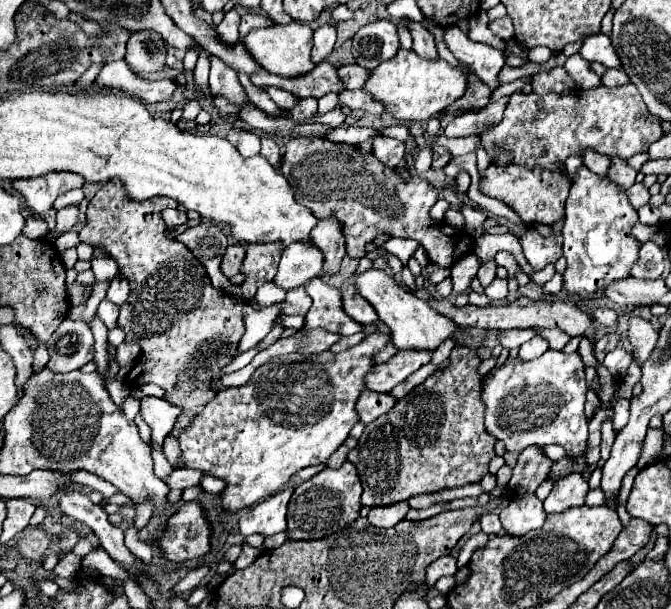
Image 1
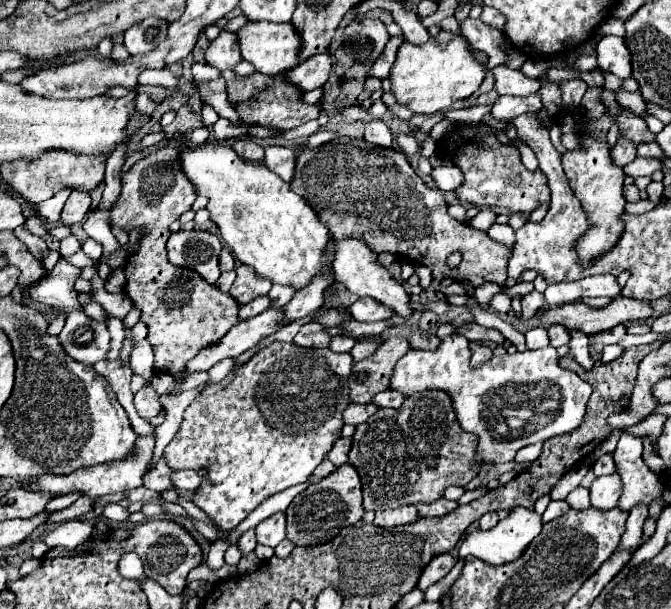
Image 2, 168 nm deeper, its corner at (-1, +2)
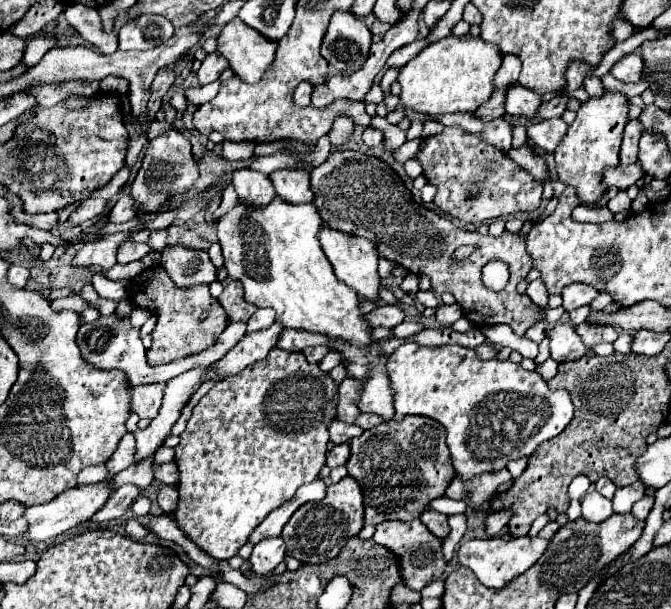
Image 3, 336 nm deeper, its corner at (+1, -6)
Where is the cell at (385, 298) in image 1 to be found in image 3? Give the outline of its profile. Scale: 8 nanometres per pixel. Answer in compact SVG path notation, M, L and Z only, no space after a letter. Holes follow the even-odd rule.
M322 225L320 233L318 233L318 241L322 251L326 253L326 257L330 259L334 273L340 281L344 281L346 285L350 285L354 291L358 291L358 295L362 299L368 301L378 301L378 287L380 287L380 275L378 275L378 251L374 247L374 243L370 243L368 239L356 237L356 235L348 235L342 231L334 231L332 227Z

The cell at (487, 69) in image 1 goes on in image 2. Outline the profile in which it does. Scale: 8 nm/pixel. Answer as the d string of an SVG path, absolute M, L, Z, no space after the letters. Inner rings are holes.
M496 65L492 69L494 75L494 89L498 91L498 95L532 95L540 89L540 81L538 79L530 79L526 77L522 71L514 71L506 65Z

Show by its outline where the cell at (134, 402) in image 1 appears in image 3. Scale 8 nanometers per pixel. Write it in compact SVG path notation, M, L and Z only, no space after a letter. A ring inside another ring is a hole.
M100 315L98 321L94 321L92 325L82 325L78 331L78 347L82 351L82 357L92 363L98 369L122 369L124 373L128 373L130 383L132 385L148 385L148 383L166 383L168 379L182 375L194 367L206 367L216 363L218 359L222 359L222 355L226 355L230 351L230 347L234 347L240 337L246 333L246 323L228 323L228 327L224 329L224 333L216 339L216 343L198 353L198 355L188 355L184 359L178 359L174 363L166 363L166 365L158 365L158 367L150 367L144 359L142 359L142 339L140 339L140 329L130 325L130 319L122 319L118 315Z

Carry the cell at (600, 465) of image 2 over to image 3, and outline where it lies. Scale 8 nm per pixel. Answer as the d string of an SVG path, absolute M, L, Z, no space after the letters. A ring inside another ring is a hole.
M602 477L602 479L596 481L594 489L596 489L600 495L604 495L606 499L612 499L612 497L614 497L614 491L616 491L616 485L614 485L608 477Z

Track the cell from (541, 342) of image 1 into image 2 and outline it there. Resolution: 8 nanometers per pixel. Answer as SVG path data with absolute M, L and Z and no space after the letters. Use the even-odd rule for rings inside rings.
M536 327L525 333L526 346L529 350L544 348L550 345L548 331L543 327ZM542 333L542 335L540 335Z

